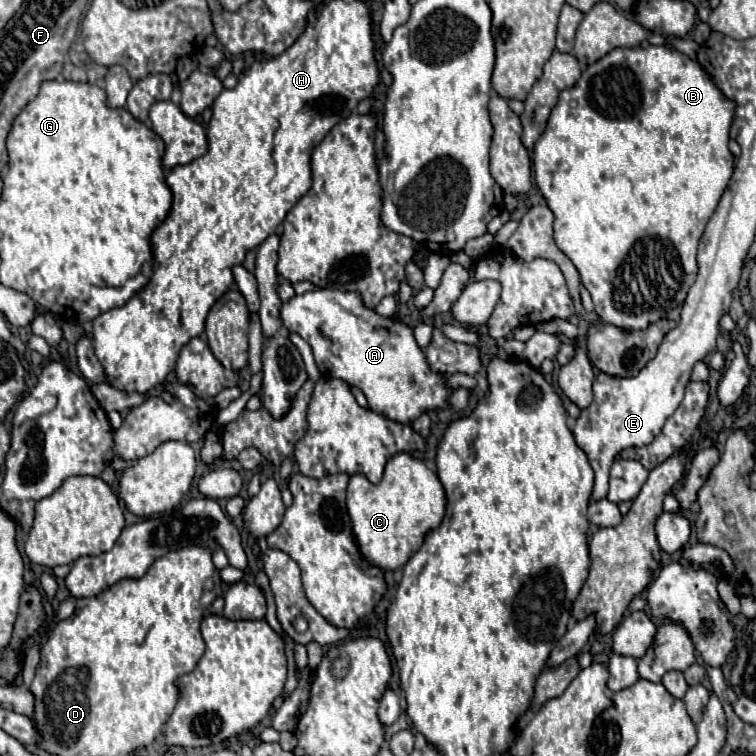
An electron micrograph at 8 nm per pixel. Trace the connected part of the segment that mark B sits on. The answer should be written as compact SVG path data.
M653 45L647 49L613 49L603 59L589 65L573 87L561 91L559 101L549 115L545 131L535 143L533 171L537 187L555 215L555 243L577 267L583 285L591 293L595 313L601 317L601 321L621 327L621 331L643 331L645 327L649 327L649 323L667 317L675 307L685 301L685 295L689 293L689 287L697 277L697 243L733 175L733 155L729 151L729 127L733 121L733 113L733 101L729 101L717 89L717 85L697 61L691 61L681 51L671 51Z

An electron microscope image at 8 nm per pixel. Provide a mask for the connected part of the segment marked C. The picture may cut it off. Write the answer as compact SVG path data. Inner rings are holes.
M399 453L387 461L381 483L373 485L363 475L353 475L349 479L347 513L351 519L353 537L359 547L361 557L371 567L377 567L383 573L387 573L387 571L393 571L393 569L405 565L407 559L413 555L413 551L419 549L425 533L435 529L441 523L441 519L445 515L445 491L443 491L441 481L437 479L437 475L433 471L429 471L421 459L413 459L409 453Z

